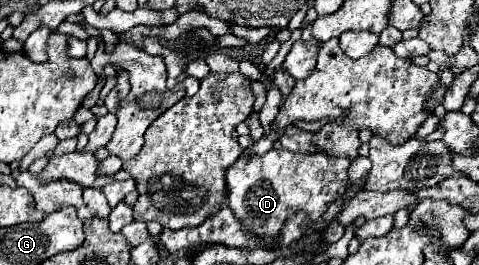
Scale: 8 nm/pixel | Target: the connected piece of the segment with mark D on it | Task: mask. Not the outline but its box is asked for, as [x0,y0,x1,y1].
[225,150,349,248]

